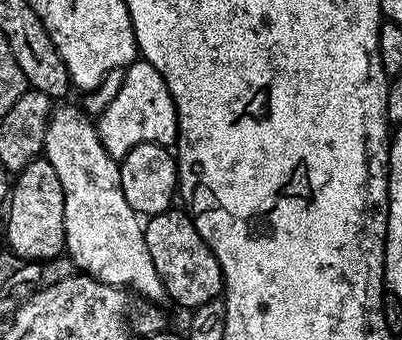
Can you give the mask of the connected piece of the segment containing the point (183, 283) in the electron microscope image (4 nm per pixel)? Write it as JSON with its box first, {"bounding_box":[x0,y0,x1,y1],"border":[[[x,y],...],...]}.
{"bounding_box":[143,209,223,312],"border":[[[178,209],[150,215],[143,227],[143,235],[149,256],[153,256],[153,268],[157,268],[157,276],[161,276],[167,298],[190,312],[201,304],[216,301],[222,295],[223,273],[209,244],[201,240],[201,232],[197,232],[190,214]]]}

